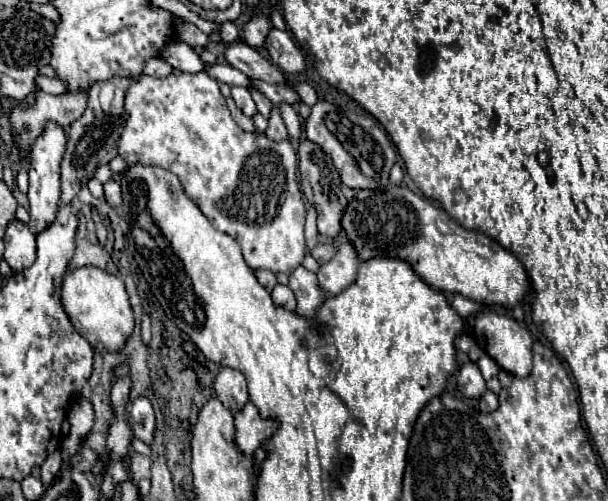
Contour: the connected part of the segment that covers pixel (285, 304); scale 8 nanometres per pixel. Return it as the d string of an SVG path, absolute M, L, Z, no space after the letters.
M277 285L273 291L271 291L271 297L273 297L273 303L277 307L283 307L287 311L295 311L297 303L295 303L295 295L293 291L287 287L287 285Z

